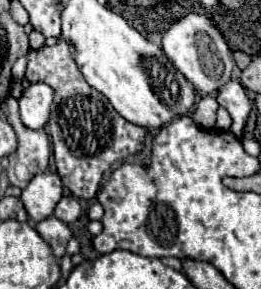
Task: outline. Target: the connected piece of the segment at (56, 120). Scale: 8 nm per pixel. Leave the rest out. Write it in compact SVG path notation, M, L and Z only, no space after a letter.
M63 39L53 47L31 49L27 59L27 81L43 81L55 91L47 133L51 135L57 173L73 197L93 199L111 165L141 151L145 129L123 119L105 95L87 85Z

